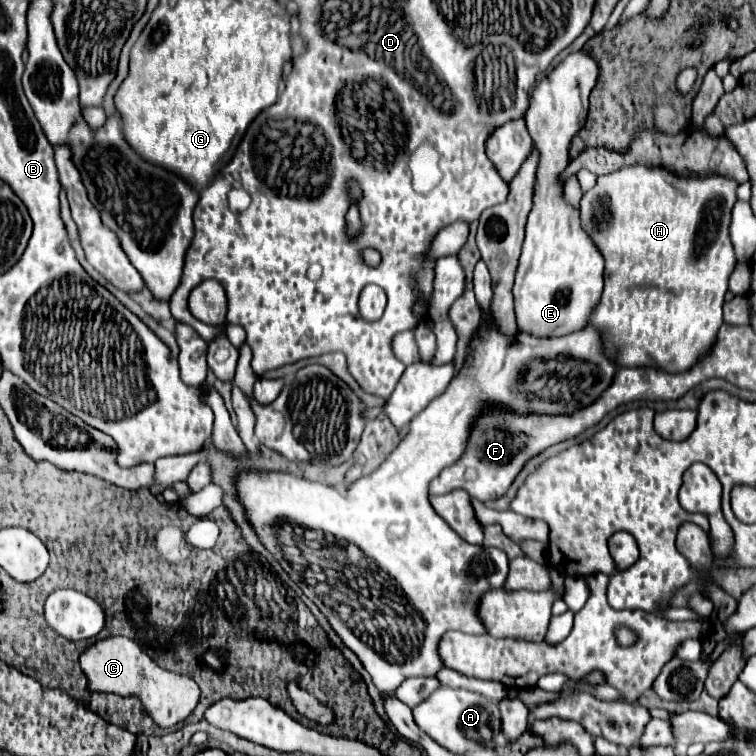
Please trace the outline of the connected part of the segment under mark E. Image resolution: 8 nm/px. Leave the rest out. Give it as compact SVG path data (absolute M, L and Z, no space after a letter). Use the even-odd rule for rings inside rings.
M570 54L536 86L524 116L528 132L540 150L540 164L534 206L528 214L526 238L512 292L518 330L534 336L564 336L582 330L602 294L604 260L586 232L582 232L578 210L562 200L562 184L558 182L558 174L568 164L568 144L586 120L588 96L596 84L596 76L598 66L588 54Z

